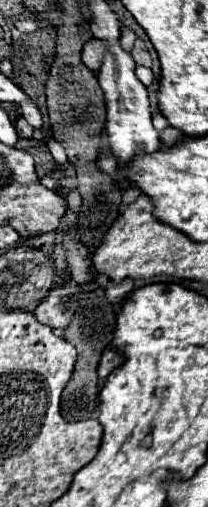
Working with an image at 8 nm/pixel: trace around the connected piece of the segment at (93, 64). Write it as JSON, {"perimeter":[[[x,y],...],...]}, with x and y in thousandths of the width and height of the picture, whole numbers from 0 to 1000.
{"perimeter":[[[433,75],[394,95],[394,122],[442,142],[471,142],[481,122],[500,114],[500,83],[462,83],[462,75]]]}

